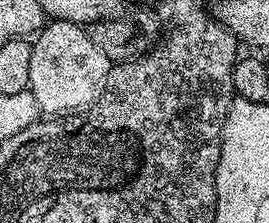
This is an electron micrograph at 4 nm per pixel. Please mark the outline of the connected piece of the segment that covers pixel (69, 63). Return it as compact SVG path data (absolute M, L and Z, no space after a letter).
M52 19L34 37L29 58L29 82L40 110L51 118L86 113L101 98L113 63L95 44L95 37L82 24Z

